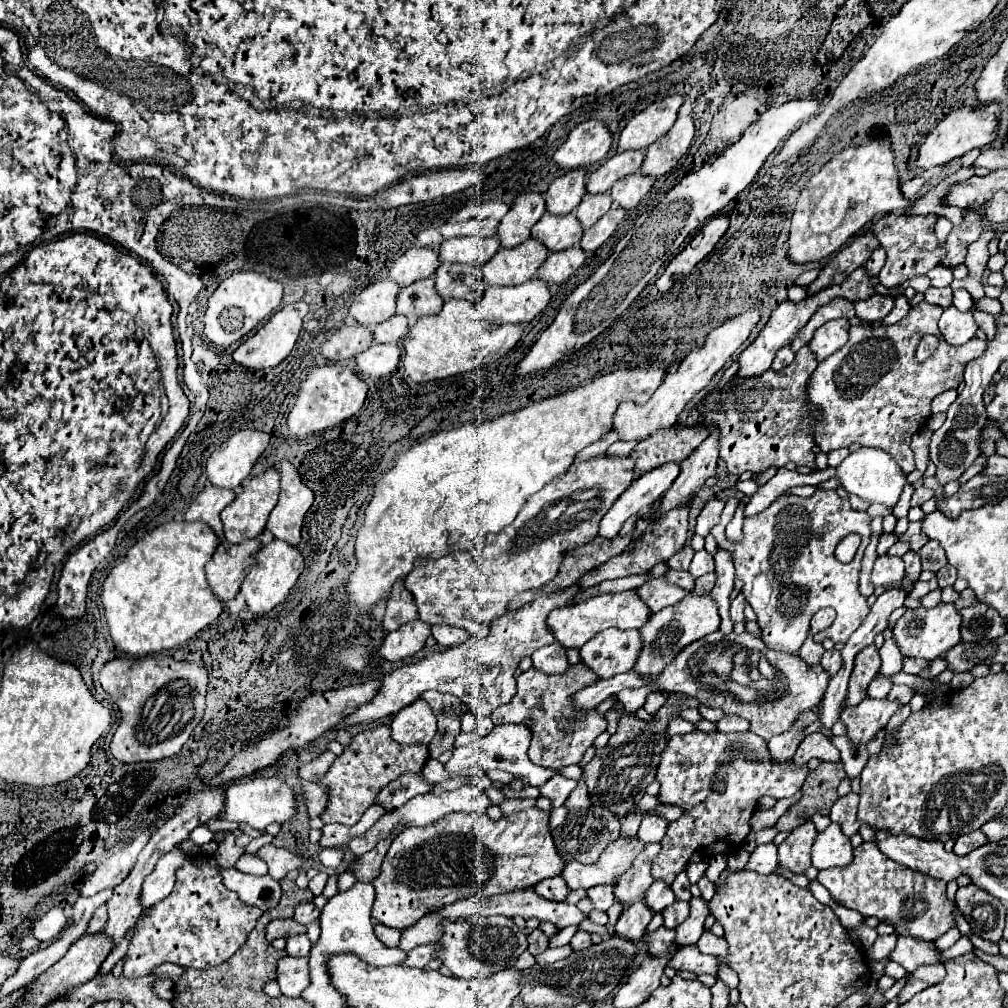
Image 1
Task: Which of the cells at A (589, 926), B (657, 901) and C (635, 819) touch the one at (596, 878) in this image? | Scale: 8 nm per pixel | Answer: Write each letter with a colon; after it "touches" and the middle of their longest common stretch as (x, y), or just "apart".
A: apart
B: apart
C: touches (627, 837)

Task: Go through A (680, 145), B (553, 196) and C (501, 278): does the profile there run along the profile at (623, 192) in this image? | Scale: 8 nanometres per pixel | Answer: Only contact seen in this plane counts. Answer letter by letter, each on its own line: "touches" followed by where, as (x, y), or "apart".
A: touches (647, 175)
B: apart
C: apart

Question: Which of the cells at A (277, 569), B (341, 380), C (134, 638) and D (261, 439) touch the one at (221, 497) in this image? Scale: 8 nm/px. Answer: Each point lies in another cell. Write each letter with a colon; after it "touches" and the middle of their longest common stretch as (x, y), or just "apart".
A: apart
B: apart
C: touches (203, 523)
D: touches (219, 487)

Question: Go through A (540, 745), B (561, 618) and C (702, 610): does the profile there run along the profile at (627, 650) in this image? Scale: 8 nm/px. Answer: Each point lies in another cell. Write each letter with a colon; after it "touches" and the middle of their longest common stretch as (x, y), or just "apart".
A: touches (590, 668)
B: touches (607, 629)
C: touches (638, 651)

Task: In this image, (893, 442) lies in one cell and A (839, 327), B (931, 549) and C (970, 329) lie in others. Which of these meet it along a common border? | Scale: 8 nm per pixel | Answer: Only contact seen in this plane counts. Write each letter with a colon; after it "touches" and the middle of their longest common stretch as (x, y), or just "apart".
A: touches (840, 347)
B: apart
C: touches (944, 337)

